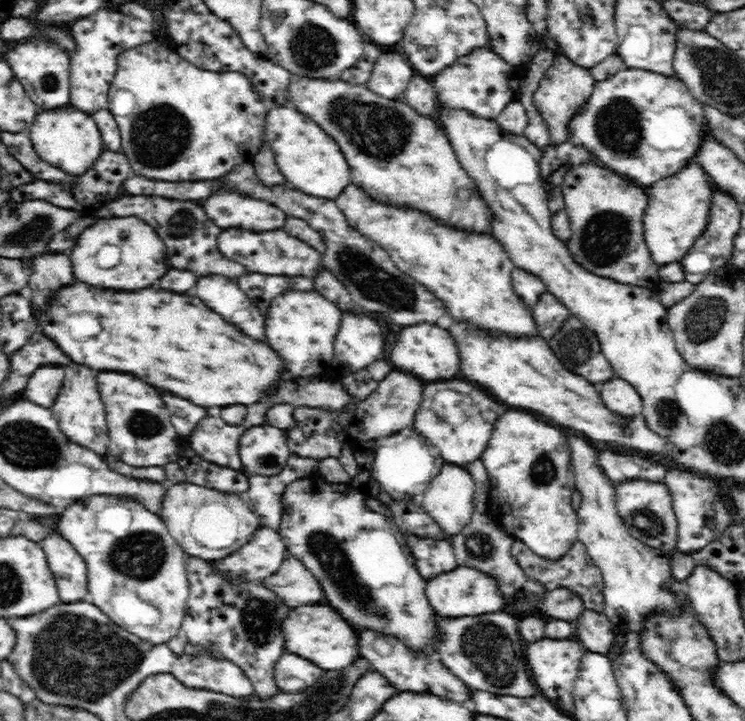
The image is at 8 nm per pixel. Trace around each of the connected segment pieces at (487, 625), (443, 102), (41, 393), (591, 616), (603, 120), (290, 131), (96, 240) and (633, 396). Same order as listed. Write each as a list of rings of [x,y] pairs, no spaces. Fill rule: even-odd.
[[[432,611],[434,616],[432,627],[436,629],[436,634],[429,638],[430,649],[467,688],[522,698],[536,694],[534,692],[536,684],[532,682],[526,668],[526,650],[518,634],[515,613],[448,618]]]
[[[486,47],[458,58],[452,66],[431,78],[438,106],[449,112],[464,112],[476,118],[496,121],[509,102],[518,100],[522,71],[505,64]]]
[[[42,364],[38,366],[28,384],[26,384],[26,398],[42,406],[52,406],[64,378],[66,366],[64,364]]]
[[[586,610],[580,629],[574,636],[589,652],[607,655],[612,647],[617,630],[603,612]]]
[[[627,68],[626,70],[618,71],[616,74],[610,76],[610,78],[596,81],[588,98],[575,108],[575,111],[565,122],[565,129],[567,130],[569,140],[580,147],[584,147],[584,149],[592,155],[595,162],[606,164],[605,167],[614,170],[614,172],[618,172],[618,175],[624,179],[632,180],[632,183],[642,190],[646,191],[646,188],[650,188],[652,184],[656,184],[656,182],[660,182],[660,180],[665,180],[673,176],[693,160],[695,156],[694,152],[698,150],[698,146],[700,146],[700,142],[702,142],[702,134],[704,132],[704,126],[706,126],[706,119],[704,119],[704,115],[700,112],[700,104],[694,100],[693,94],[687,89],[685,84],[682,84],[683,81],[679,78],[677,80],[678,82],[672,82],[671,78],[666,78],[659,74],[646,72],[644,70],[630,70]]]
[[[271,106],[266,122],[267,144],[276,152],[275,157],[282,174],[292,180],[300,192],[336,200],[352,182],[350,164],[338,142],[312,118],[308,118],[306,114],[298,114],[298,110],[294,108]]]
[[[116,216],[116,218],[100,218],[92,228],[88,228],[72,252],[76,262],[76,278],[84,282],[92,282],[96,286],[112,286],[116,290],[138,290],[152,286],[168,272],[168,250],[164,240],[156,234],[156,229],[148,226],[138,216]],[[102,244],[116,244],[122,250],[122,260],[114,268],[100,268],[96,262],[96,252]]]
[[[622,378],[604,381],[604,386],[600,386],[600,394],[604,394],[604,400],[620,413],[633,415],[642,410],[641,394],[630,382]]]

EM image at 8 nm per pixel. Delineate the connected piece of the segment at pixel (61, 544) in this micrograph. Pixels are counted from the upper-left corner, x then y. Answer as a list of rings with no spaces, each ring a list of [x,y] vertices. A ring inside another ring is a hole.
[[[50,534],[40,544],[44,546],[48,563],[52,566],[50,569],[56,574],[56,584],[62,602],[71,603],[88,599],[88,568],[74,545],[60,534]]]

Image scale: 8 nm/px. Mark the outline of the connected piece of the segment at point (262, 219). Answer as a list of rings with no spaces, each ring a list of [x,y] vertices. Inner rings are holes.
[[[218,177],[215,181],[215,189],[210,196],[204,198],[204,208],[208,212],[208,216],[220,226],[220,228],[228,228],[228,226],[244,226],[244,228],[252,228],[252,230],[278,230],[286,226],[289,214],[264,200],[264,198],[252,198],[252,195],[246,191],[236,190],[234,185],[228,183],[226,177]]]

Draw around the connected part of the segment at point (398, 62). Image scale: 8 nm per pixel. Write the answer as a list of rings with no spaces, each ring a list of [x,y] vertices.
[[[398,52],[384,54],[380,62],[374,66],[365,87],[374,94],[388,100],[402,99],[403,92],[410,79],[416,74],[413,68],[404,62],[404,56]]]

